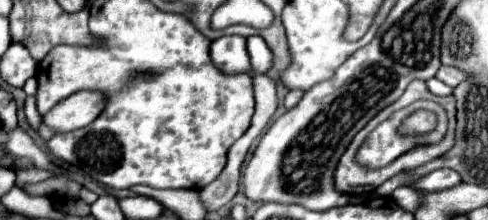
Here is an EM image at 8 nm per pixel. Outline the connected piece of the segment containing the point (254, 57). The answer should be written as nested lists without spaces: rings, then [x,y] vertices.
[[[258,35],[248,37],[248,55],[250,55],[252,69],[256,69],[256,73],[264,75],[272,67],[272,51],[268,49],[262,37]]]

